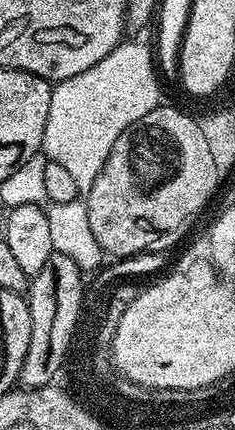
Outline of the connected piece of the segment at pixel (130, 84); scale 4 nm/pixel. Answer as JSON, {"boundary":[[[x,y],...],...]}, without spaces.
{"boundary":[[[123,40],[116,49],[108,52],[108,56],[104,56],[104,60],[92,64],[92,68],[76,76],[68,76],[68,80],[63,82],[53,83],[52,104],[48,108],[48,124],[44,124],[42,141],[42,150],[47,154],[45,157],[63,166],[71,174],[72,180],[76,180],[79,191],[89,191],[112,152],[112,144],[116,144],[124,131],[136,124],[136,120],[140,120],[149,107],[160,104],[160,97],[152,91],[158,86],[158,78],[160,74],[151,47],[146,47],[142,42]]]}

